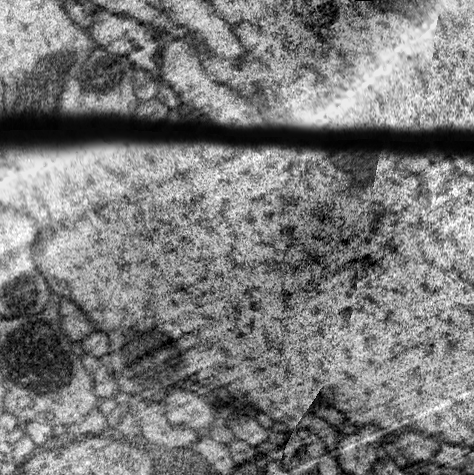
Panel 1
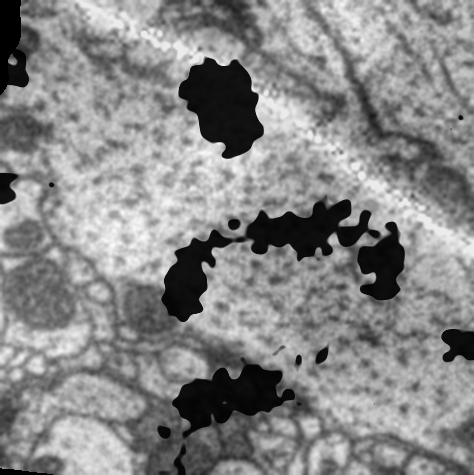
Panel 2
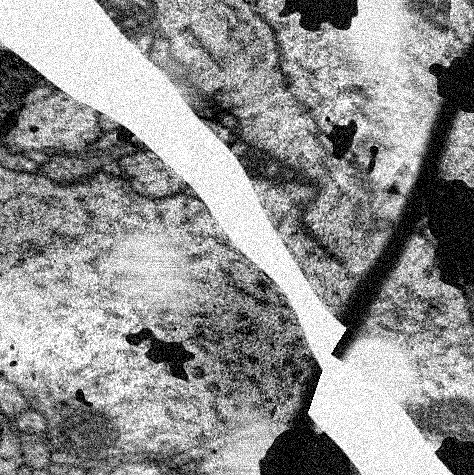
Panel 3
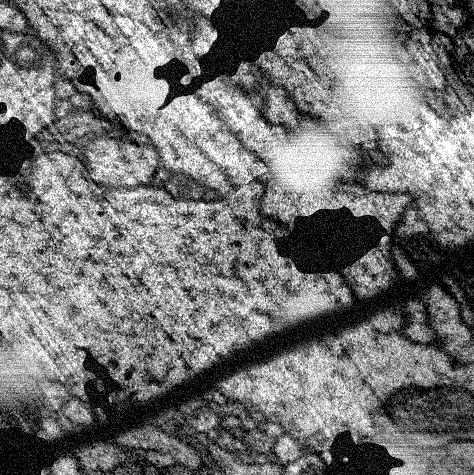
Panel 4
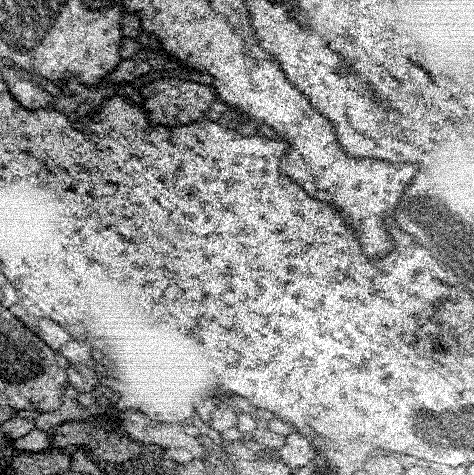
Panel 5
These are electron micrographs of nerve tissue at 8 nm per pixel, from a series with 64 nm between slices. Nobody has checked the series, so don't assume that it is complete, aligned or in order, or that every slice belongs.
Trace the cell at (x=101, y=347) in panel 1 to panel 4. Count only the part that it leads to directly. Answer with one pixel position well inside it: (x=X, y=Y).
(x=78, y=413)

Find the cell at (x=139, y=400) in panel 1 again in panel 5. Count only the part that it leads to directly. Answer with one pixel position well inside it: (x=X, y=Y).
(x=166, y=435)

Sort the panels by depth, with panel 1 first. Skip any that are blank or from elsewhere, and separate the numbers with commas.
1, 2, 3, 5, 4

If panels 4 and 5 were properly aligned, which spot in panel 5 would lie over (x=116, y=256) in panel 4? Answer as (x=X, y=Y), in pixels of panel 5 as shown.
(x=129, y=206)

